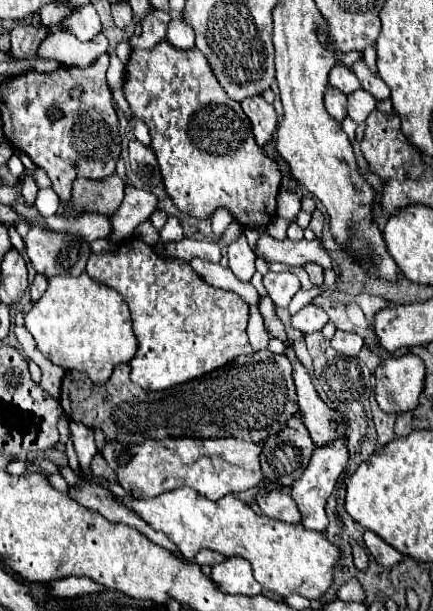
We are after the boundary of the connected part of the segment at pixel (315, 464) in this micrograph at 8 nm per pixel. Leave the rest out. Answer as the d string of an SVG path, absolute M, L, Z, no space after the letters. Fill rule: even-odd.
M346 438L340 440L332 440L332 444L324 444L324 448L316 448L310 460L310 466L306 468L304 476L300 480L296 480L290 488L290 496L294 498L294 502L298 504L300 512L302 512L302 526L314 532L326 532L328 528L328 516L326 516L326 500L328 496L334 492L334 486L340 478L340 474L344 472L346 464L348 464L350 452L348 452L348 444Z

